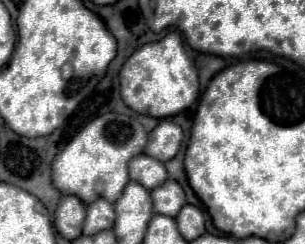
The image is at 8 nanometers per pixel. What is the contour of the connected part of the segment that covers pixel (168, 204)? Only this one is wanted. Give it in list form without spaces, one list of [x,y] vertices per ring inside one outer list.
[[[168,179],[166,183],[162,183],[154,191],[150,191],[150,195],[152,195],[152,201],[154,201],[154,211],[160,213],[160,215],[176,217],[176,213],[184,205],[184,191],[172,179]]]

